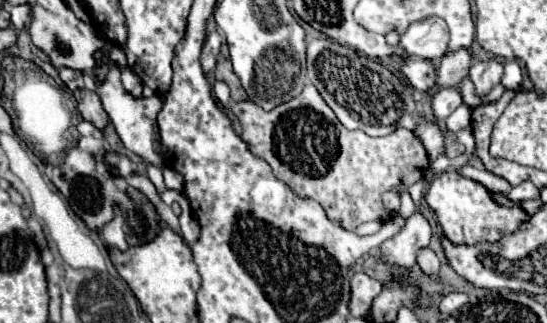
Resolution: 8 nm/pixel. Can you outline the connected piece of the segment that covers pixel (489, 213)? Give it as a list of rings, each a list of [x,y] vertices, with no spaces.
[[[455,169],[445,171],[431,179],[425,201],[435,211],[445,239],[449,239],[453,245],[495,243],[503,235],[515,233],[529,219],[523,207],[503,207],[495,203],[493,195],[481,183],[475,183],[473,179],[459,175],[459,171]]]

